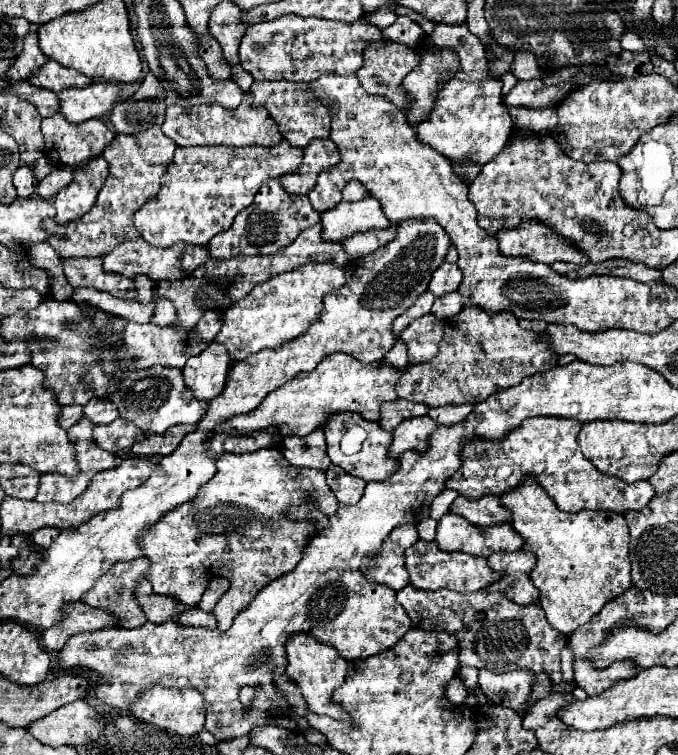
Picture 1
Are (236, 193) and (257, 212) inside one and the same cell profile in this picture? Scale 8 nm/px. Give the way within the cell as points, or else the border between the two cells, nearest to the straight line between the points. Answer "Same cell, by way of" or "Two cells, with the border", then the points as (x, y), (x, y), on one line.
Two cells, with the border (231, 226), (234, 219), (240, 214), (240, 211), (243, 211), (253, 203), (256, 193), (266, 183)

